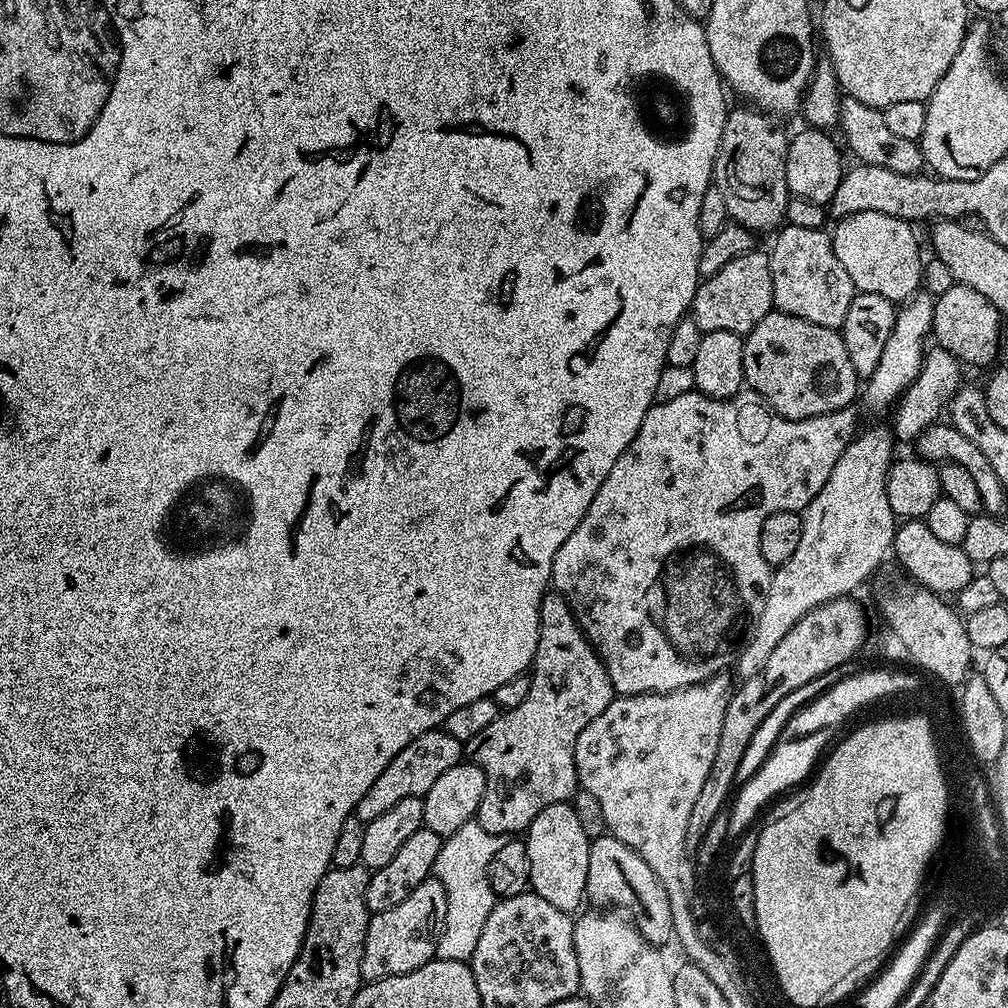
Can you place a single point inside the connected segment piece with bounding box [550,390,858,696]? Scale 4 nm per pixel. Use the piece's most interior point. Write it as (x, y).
(665, 575)

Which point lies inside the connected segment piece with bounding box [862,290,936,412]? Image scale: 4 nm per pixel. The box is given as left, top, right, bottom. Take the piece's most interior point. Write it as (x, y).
(905, 351)

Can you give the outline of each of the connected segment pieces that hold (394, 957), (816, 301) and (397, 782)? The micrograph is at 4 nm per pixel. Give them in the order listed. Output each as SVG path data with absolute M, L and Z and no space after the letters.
M429 878L413 890L403 902L398 902L394 910L382 910L369 919L366 942L362 954L361 977L371 982L390 978L398 974L410 974L418 966L436 959L438 938L446 922L446 890L442 882Z
M788 224L775 233L776 241L768 256L772 271L772 307L794 318L814 322L814 326L843 329L846 310L857 294L850 282L850 274L834 254L831 235L824 230L806 230Z
M433 730L414 738L414 742L403 748L390 762L390 766L386 766L386 770L382 770L382 774L374 778L374 786L370 786L370 790L362 794L362 802L358 802L354 814L360 820L367 822L386 814L386 810L390 810L390 806L395 806L397 802L402 802L402 798L415 796L423 798L426 790L434 786L439 776L446 774L450 766L461 763L465 752L466 748L462 741L450 738L450 734L446 734L443 730Z

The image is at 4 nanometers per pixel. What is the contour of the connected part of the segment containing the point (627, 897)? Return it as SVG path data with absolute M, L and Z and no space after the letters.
M611 834L602 835L590 843L590 870L586 882L586 896L589 901L593 900L596 903L593 905L596 906L619 906L624 909L640 903L648 915L638 920L641 934L657 946L664 946L667 940L673 939L670 898L666 898L666 890L662 890L654 870L646 866L644 859L634 850L630 850L626 842L618 842L618 838Z

